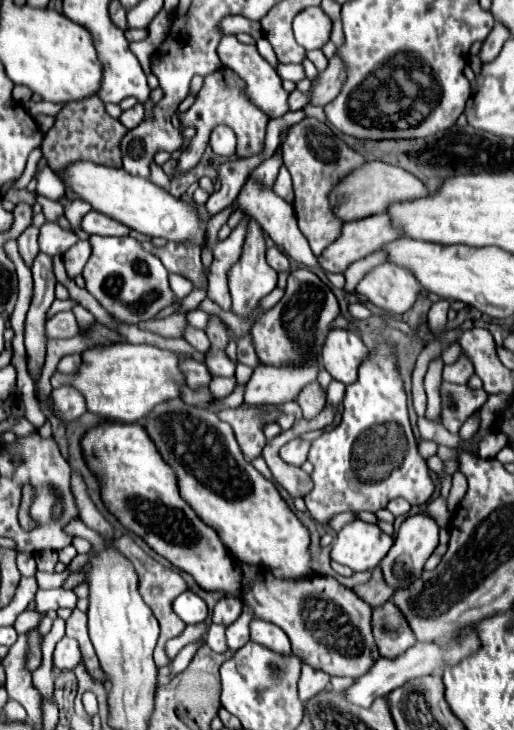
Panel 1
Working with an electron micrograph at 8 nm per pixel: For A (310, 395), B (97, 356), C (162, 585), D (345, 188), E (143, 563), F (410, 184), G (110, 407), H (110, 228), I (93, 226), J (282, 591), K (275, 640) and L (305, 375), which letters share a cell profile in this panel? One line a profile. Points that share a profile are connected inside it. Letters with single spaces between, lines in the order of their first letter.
A
B G
C E
D F
H I
J
K
L

